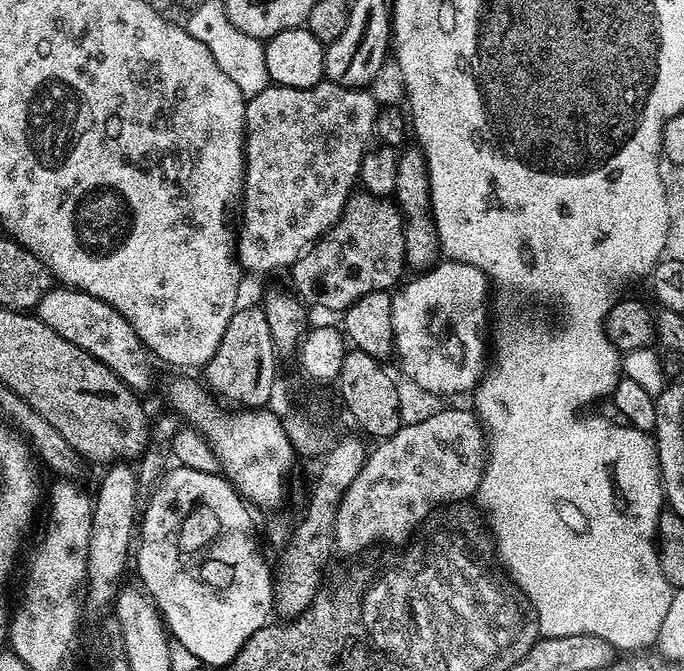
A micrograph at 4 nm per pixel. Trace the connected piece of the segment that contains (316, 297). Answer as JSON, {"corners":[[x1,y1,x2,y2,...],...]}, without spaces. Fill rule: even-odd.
{"corners":[[353,191,340,221,292,263,291,291,305,305,340,314,366,294,395,289,401,283,400,275,406,272,403,225,402,213,391,199]]}

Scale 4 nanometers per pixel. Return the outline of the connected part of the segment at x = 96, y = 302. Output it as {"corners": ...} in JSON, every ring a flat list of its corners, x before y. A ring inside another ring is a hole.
{"corners":[[53,286,38,301,34,314,39,320,46,322,46,326,50,326,54,334,62,334,66,342,74,342,74,346,86,350,86,354,98,358,98,362,114,370,114,374,118,374,118,378,122,378,122,382,126,382,126,386,133,388,137,394,144,394,151,386,152,364,154,365,152,353,138,336,134,326,130,326,130,322,126,322,126,318,122,318,122,314,105,300,79,292,77,288]]}

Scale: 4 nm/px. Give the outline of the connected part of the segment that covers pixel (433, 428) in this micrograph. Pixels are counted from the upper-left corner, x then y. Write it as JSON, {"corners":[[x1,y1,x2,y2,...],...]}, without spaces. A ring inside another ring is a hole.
{"corners":[[441,407,440,411,430,414,424,422,413,425,401,423,396,433,383,437,377,444,380,445,367,453,358,476,345,490,338,506,338,518,334,518,336,547,341,553,360,554,363,548,372,548,375,544,403,545,411,541,414,533,434,510,475,497,484,477,488,441,484,425,471,407]]}

